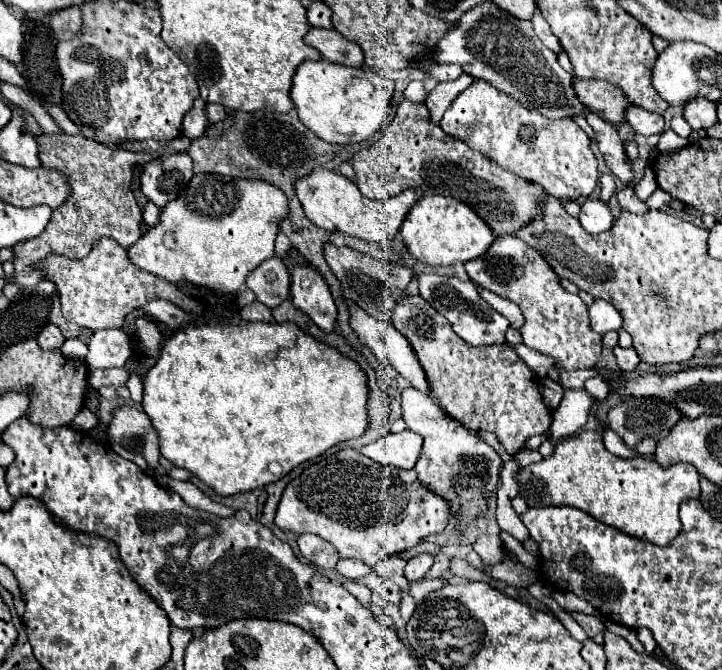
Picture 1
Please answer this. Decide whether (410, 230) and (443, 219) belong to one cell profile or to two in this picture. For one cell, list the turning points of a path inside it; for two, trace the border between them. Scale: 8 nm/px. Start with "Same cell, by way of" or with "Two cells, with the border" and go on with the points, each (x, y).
Same cell, by way of (418, 226)

